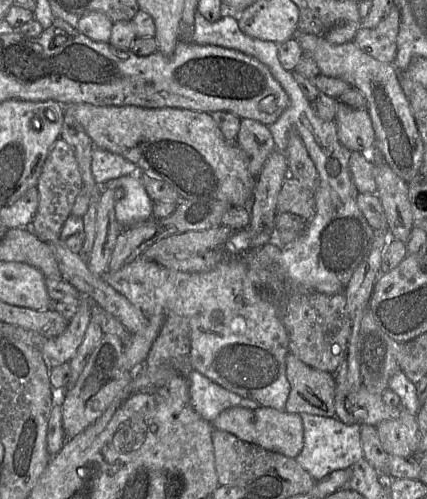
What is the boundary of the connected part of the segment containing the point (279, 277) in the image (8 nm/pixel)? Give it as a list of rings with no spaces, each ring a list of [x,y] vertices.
[[[271,243],[234,253],[251,270],[251,279],[260,296],[275,306],[288,333],[289,353],[314,369],[335,374],[344,359],[351,334],[351,318],[345,293],[342,291],[327,295],[318,291],[300,292],[293,289],[285,278],[280,254],[281,248]]]

